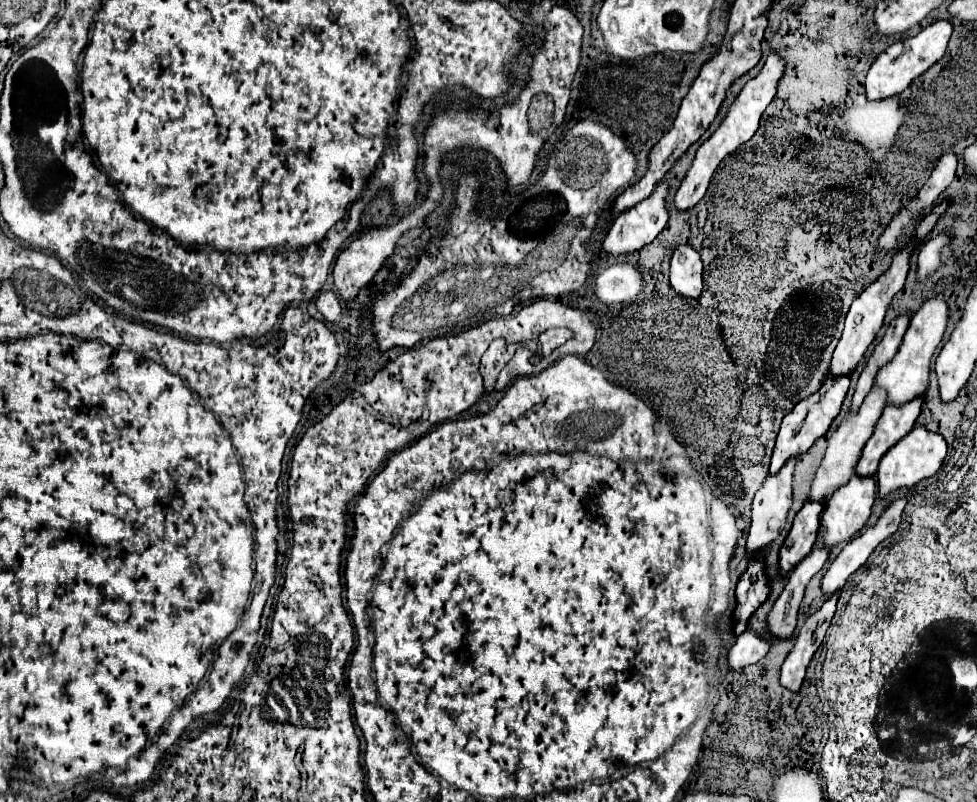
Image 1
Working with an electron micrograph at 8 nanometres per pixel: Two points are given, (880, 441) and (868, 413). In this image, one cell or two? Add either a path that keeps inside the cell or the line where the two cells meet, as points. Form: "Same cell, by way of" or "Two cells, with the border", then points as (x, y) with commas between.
Two cells, with the border (856, 475), (855, 468), (861, 457), (864, 445), (872, 436), (875, 426), (888, 403)

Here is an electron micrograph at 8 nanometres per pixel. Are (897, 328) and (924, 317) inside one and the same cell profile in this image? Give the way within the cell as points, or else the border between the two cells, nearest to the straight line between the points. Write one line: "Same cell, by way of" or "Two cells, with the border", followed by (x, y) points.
Two cells, with the border (874, 385), (877, 372), (897, 354), (897, 350), (903, 341), (903, 336), (909, 327), (909, 322), (912, 318), (911, 314)

